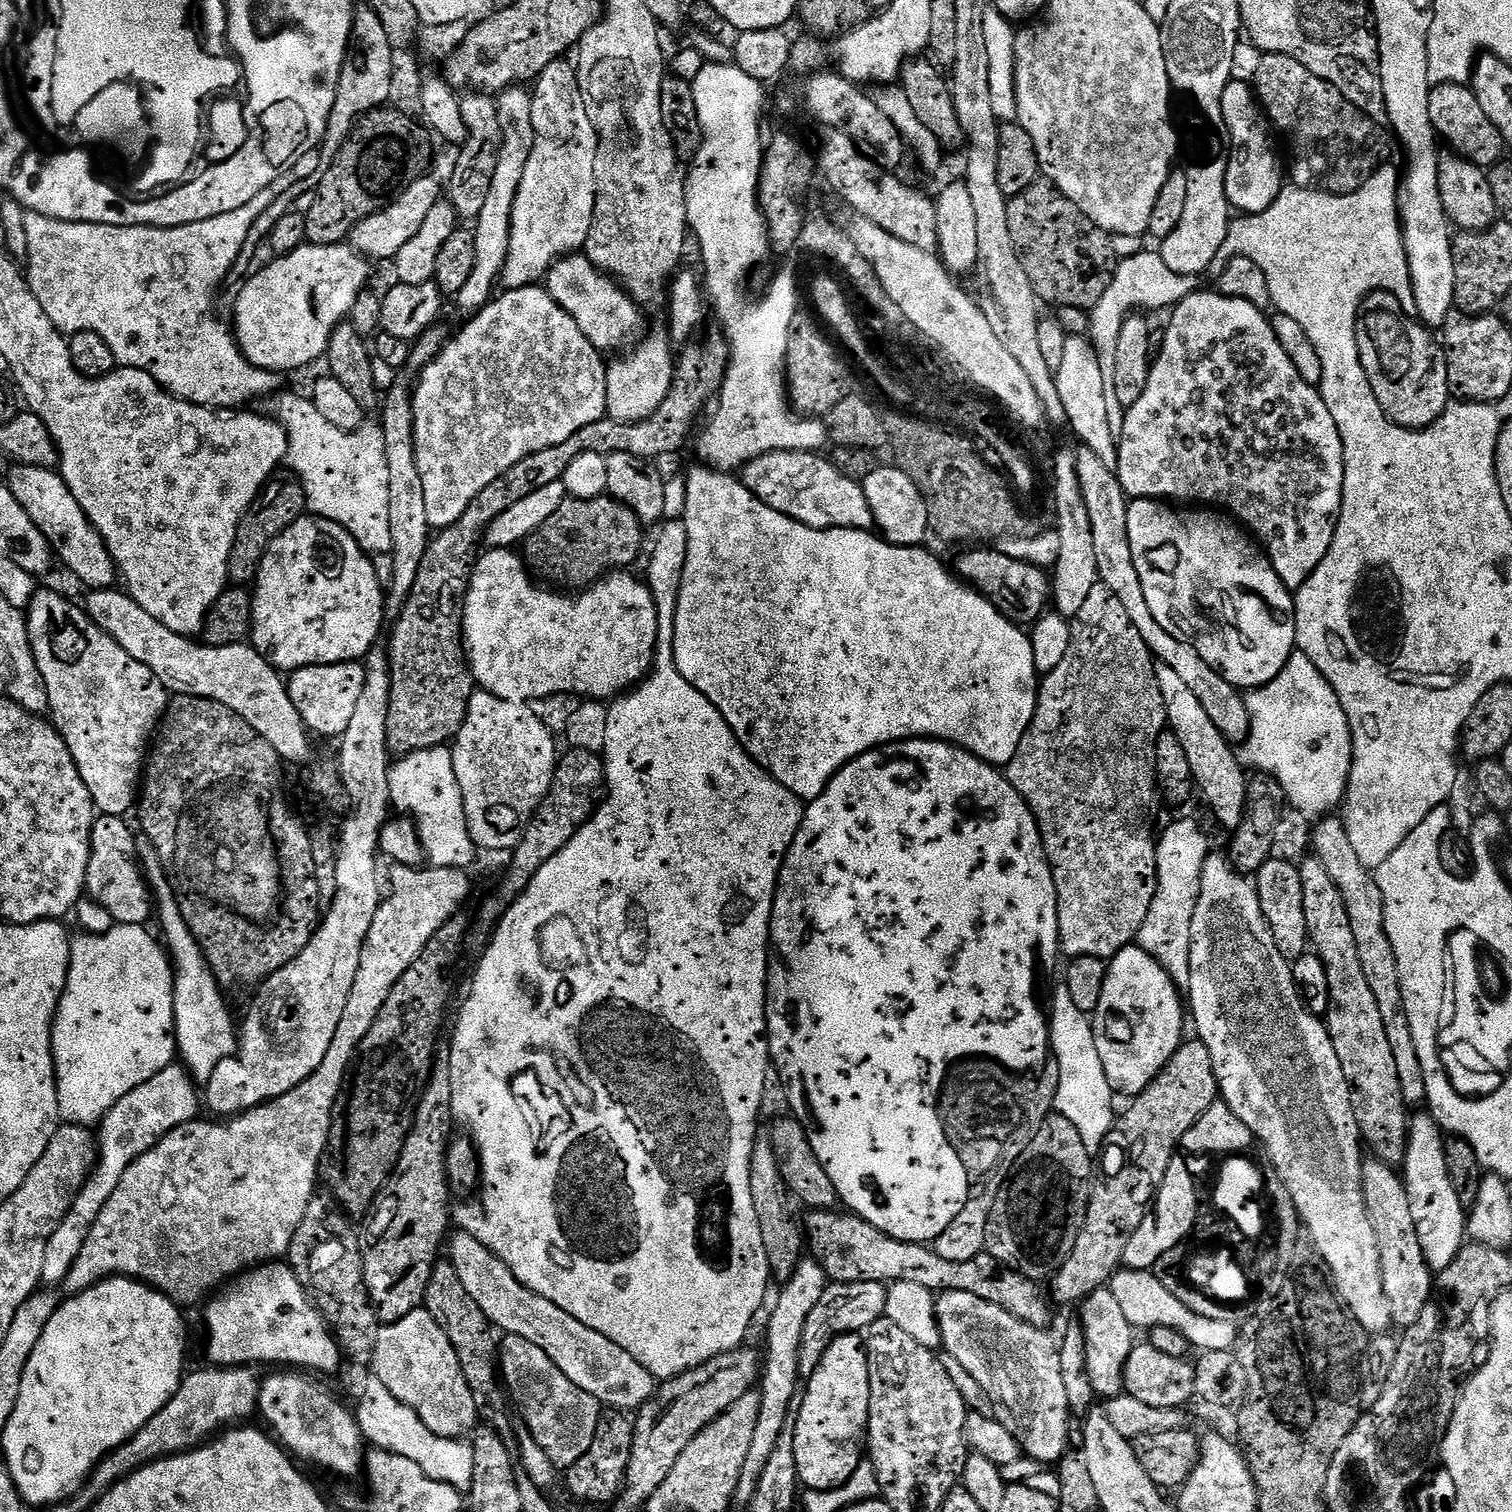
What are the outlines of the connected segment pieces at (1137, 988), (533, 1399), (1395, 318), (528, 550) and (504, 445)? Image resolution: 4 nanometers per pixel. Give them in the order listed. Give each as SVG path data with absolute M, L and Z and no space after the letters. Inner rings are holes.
M1139 946L1123 948L1118 955L1107 961L1108 973L1102 986L1102 998L1098 998L1098 1006L1091 1013L1094 1043L1098 1045L1098 1054L1102 1057L1102 1067L1106 1069L1106 1078L1110 1082L1113 1093L1120 1092L1127 1098L1135 1098L1150 1086L1150 1082L1164 1069L1166 1062L1180 1049L1185 1039L1184 1020L1186 1024L1186 1008L1182 1003L1181 989L1166 974L1166 970L1146 950Z
M505 1335L503 1339L498 1344L498 1371L511 1403L520 1404L523 1427L532 1435L534 1442L546 1450L546 1458L554 1462L556 1469L572 1468L594 1442L602 1405L594 1394L578 1390L578 1386L574 1386L574 1382L570 1382L554 1362L550 1362L546 1350L534 1346L534 1342L526 1342L526 1338Z
M1373 292L1362 305L1363 315L1356 322L1358 338L1358 354L1362 362L1362 370L1366 370L1366 378L1370 378L1370 386L1374 390L1374 398L1378 398L1378 406L1400 428L1419 430L1429 428L1443 412L1448 409L1450 393L1448 391L1448 358L1444 345L1436 340L1431 331L1419 319L1405 316L1399 310L1384 312L1380 304L1392 304L1394 297L1388 292Z
M603 495L589 500L565 498L562 506L538 526L522 545L522 559L537 577L573 584L580 590L591 586L613 570L624 570L644 548L645 525L620 500ZM524 551L524 552L523 552ZM536 572L537 573L536 573ZM540 575L540 576L539 576Z
M543 287L501 291L469 320L472 321L457 334L456 340L449 339L418 373L412 389L414 454L422 477L422 495L426 498L426 518L432 530L458 522L466 506L498 474L506 474L514 462L522 462L522 458L538 454L538 450L558 446L558 442L566 442L582 426L605 419L608 411L605 357L582 334L572 315L558 306Z

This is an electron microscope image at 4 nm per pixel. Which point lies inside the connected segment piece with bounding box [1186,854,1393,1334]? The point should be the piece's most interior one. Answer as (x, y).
(1275, 1066)

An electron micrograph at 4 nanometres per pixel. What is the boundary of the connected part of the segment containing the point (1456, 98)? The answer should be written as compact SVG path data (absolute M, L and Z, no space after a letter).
M1437 84L1430 94L1430 122L1434 126L1437 137L1449 149L1455 150L1464 159L1485 170L1500 163L1506 156L1506 145L1502 134L1486 118L1482 106L1478 106L1478 98L1472 93L1471 87L1463 84Z

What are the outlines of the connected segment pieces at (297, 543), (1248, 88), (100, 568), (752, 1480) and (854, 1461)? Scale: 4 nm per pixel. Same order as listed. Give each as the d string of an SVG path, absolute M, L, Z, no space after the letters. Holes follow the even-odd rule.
M305 514L299 520L295 520L289 528L282 530L282 534L278 534L278 538L274 538L274 542L270 542L260 563L260 568L256 571L252 597L252 634L250 637L252 647L258 649L275 668L284 674L291 674L297 668L315 664L350 664L363 661L368 653L377 647L379 640L376 639L380 636L380 627L383 626L384 620L386 621L386 592L380 586L381 573L378 571L377 565L376 568L372 565L371 558L364 552L367 551L345 528L321 516Z
M1233 78L1222 90L1222 118L1226 122L1230 155L1226 170L1226 198L1237 213L1253 216L1265 212L1286 186L1286 172L1280 169L1276 148L1272 145L1273 129L1260 107L1253 85Z
M16 464L6 477L8 488L22 502L26 514L42 530L42 534L52 543L55 555L85 584L85 589L111 588L117 583L116 563L112 560L110 550L104 545L102 534L86 518L78 498L70 494L66 482L59 471L39 468L29 464Z
M814 1258L801 1259L799 1266L788 1280L783 1281L780 1297L768 1316L768 1356L763 1359L762 1379L758 1384L760 1393L760 1413L758 1426L754 1426L754 1442L750 1442L750 1454L746 1454L746 1466L742 1466L742 1478L738 1482L735 1503L746 1506L752 1500L758 1478L770 1458L774 1454L778 1438L790 1424L790 1413L802 1384L800 1374L800 1343L802 1330L806 1326L806 1318L810 1318L814 1306L818 1306L818 1298L822 1298L824 1289L830 1281L824 1267ZM796 1387L797 1392L796 1392ZM792 1399L793 1404L792 1404ZM788 1411L789 1416L788 1416Z
M859 1335L838 1336L807 1377L791 1429L796 1475L805 1489L825 1492L841 1488L853 1479L852 1475L860 1468L860 1459L863 1461L866 1456L869 1410L868 1349Z

